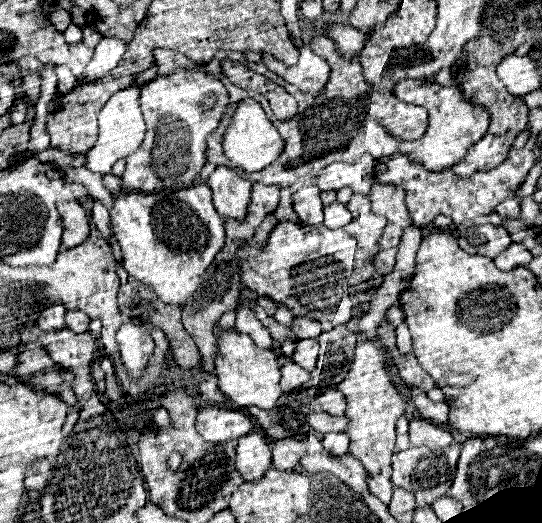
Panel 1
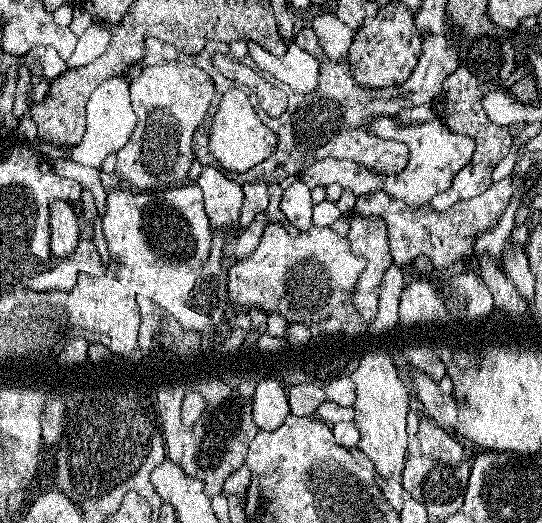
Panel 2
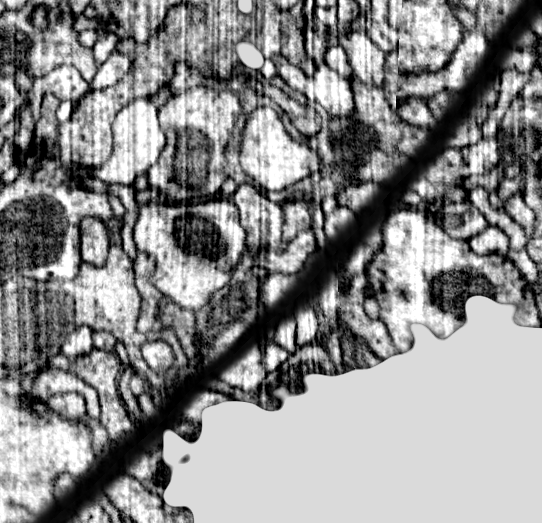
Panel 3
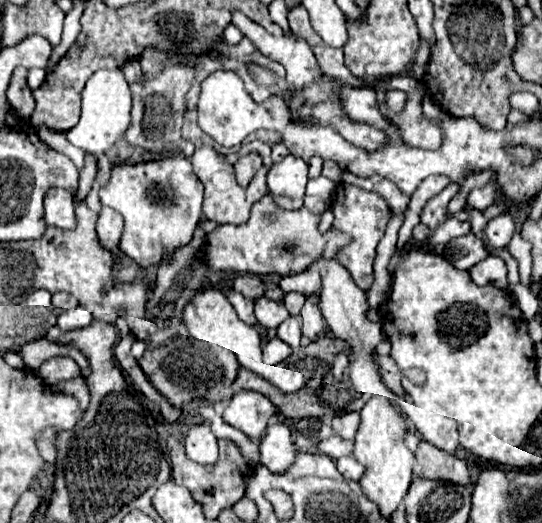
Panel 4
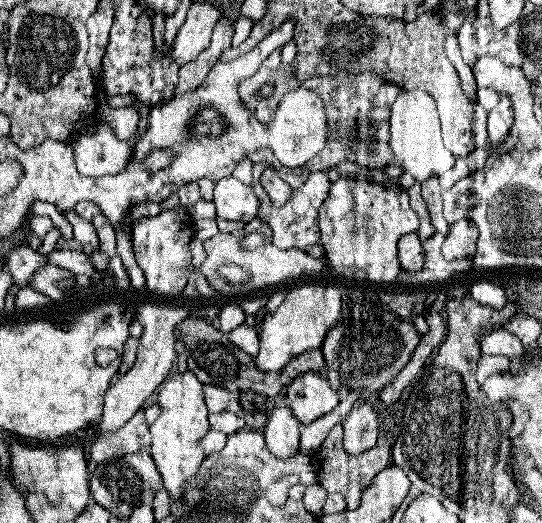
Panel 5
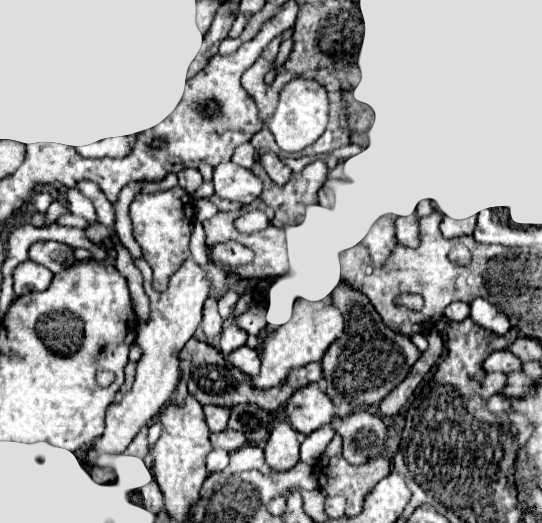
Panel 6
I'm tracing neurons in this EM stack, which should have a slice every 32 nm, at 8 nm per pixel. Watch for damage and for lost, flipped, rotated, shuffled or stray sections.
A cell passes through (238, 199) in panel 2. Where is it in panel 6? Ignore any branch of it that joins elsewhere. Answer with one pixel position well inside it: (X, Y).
(295, 206)

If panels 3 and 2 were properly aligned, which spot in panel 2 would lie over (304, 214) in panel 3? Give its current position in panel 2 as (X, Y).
(263, 192)

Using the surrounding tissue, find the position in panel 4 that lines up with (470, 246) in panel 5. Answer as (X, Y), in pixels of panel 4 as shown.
(52, 216)

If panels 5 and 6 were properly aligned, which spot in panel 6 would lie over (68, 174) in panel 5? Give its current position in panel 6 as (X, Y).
(68, 155)

